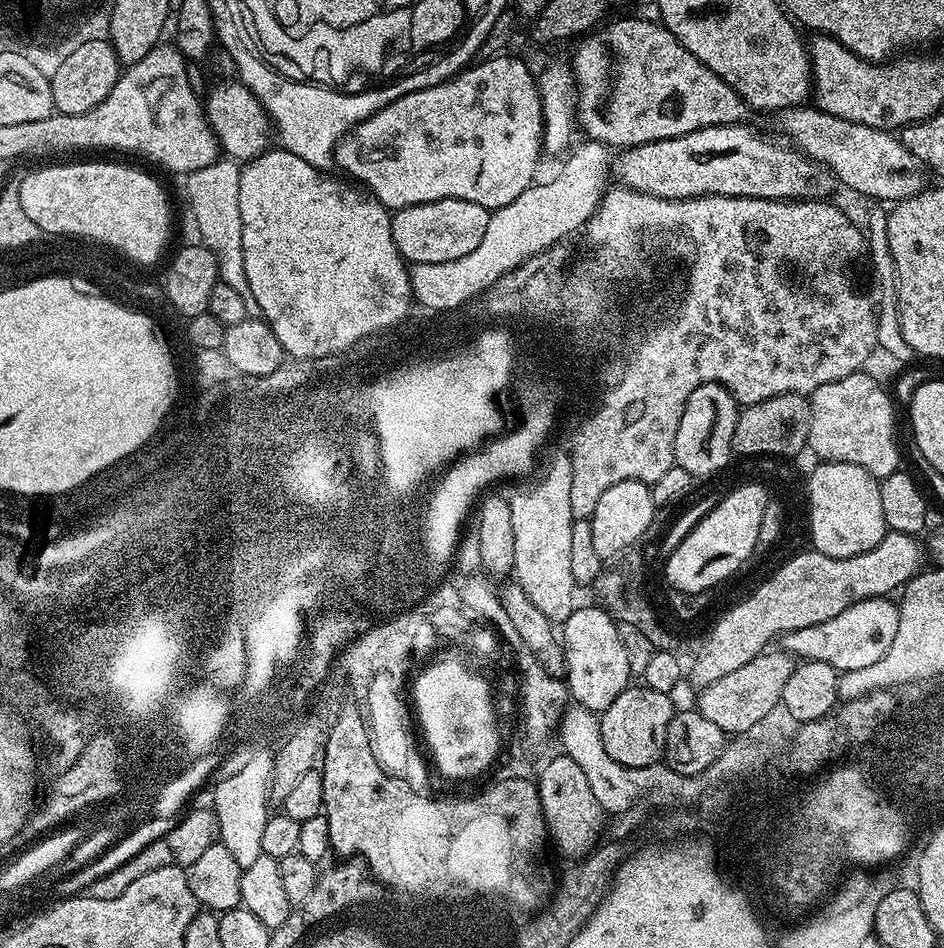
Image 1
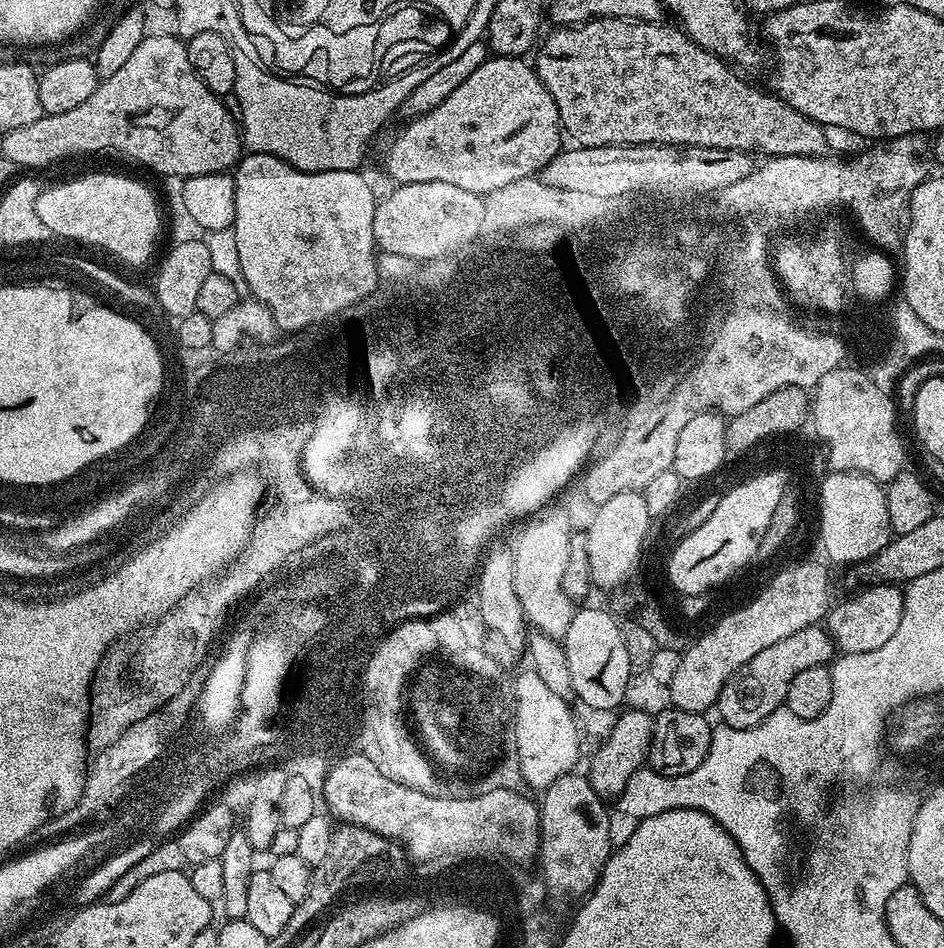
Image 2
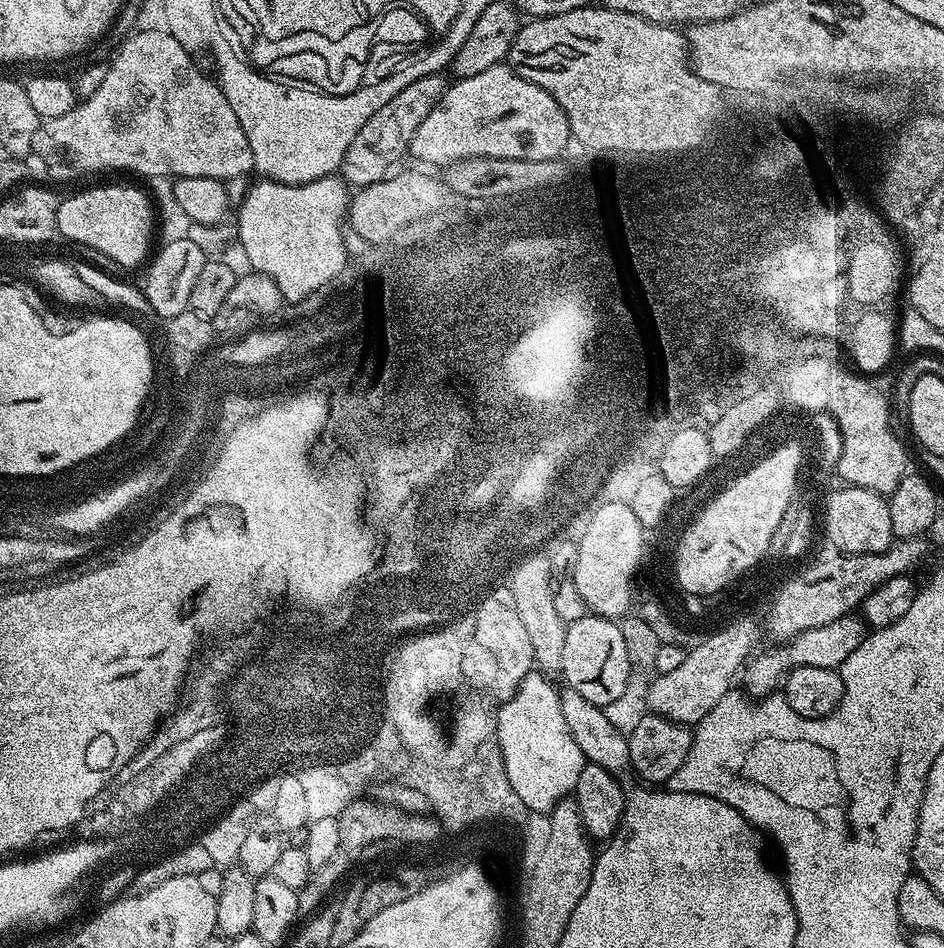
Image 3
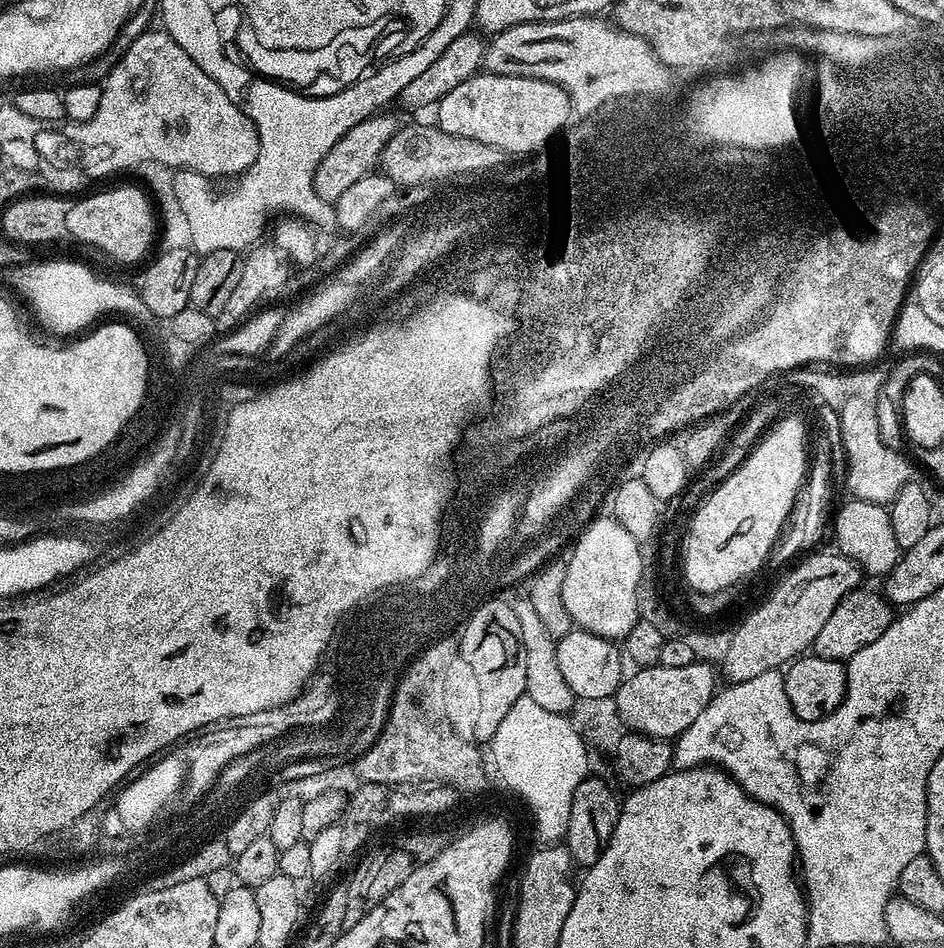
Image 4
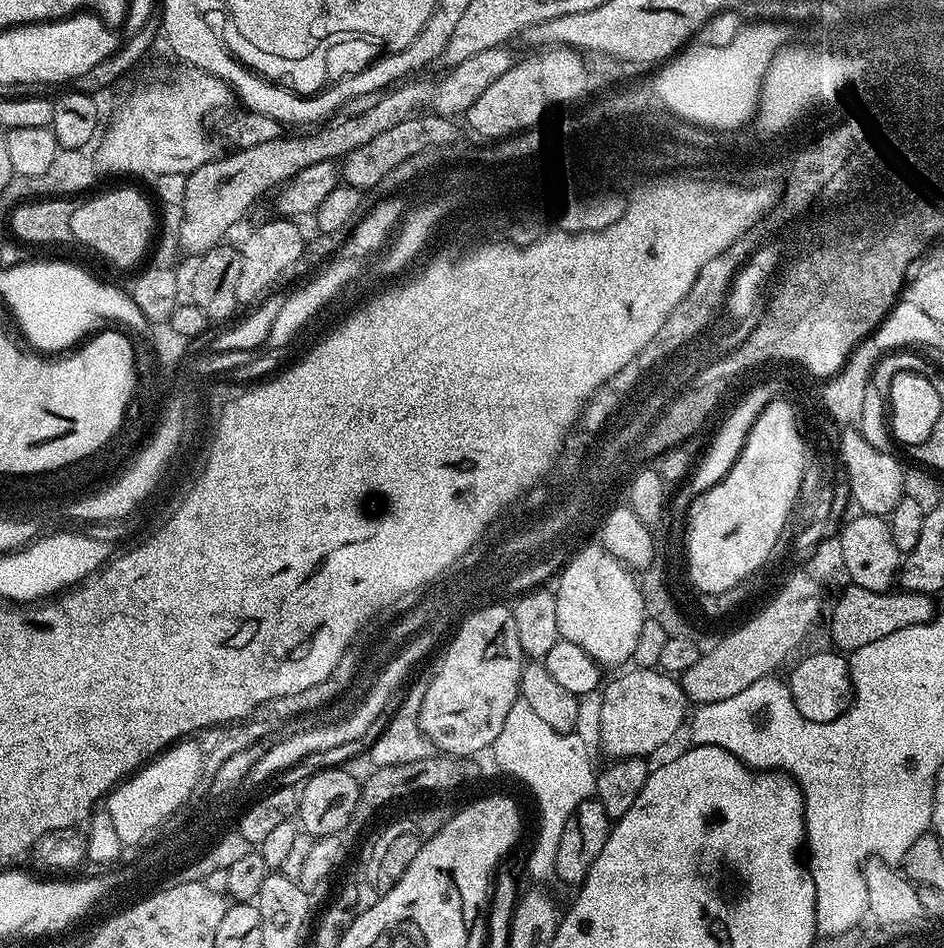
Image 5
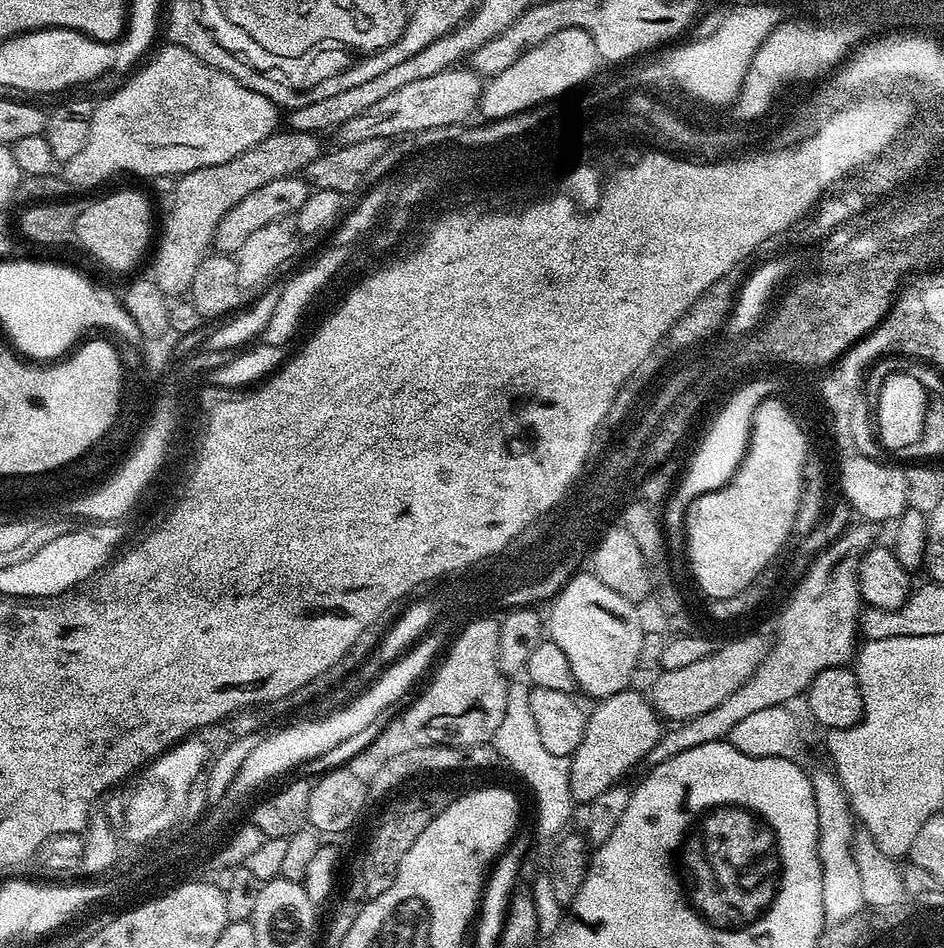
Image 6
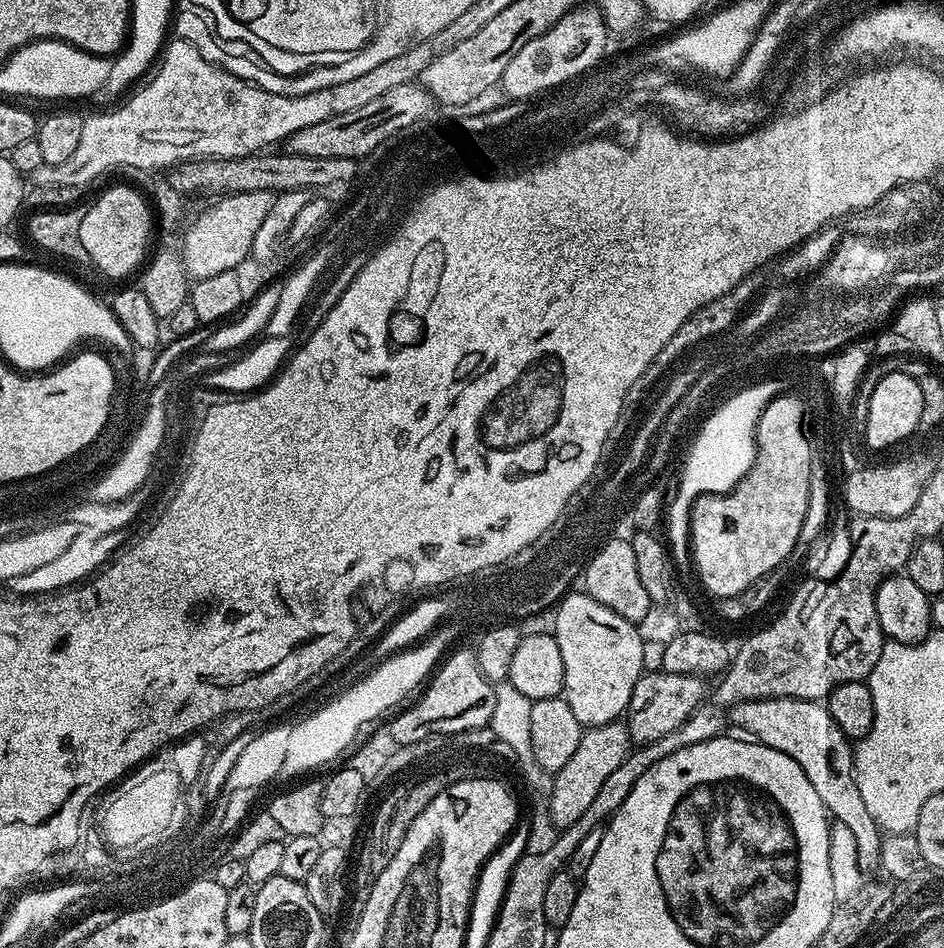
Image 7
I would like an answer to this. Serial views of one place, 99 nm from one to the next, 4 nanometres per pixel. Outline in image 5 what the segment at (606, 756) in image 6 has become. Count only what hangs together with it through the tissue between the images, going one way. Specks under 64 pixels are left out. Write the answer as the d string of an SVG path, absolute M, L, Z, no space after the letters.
M633 667L631 671L614 677L609 684L607 681L599 693L600 744L608 758L651 757L651 752L670 743L676 731L683 724L685 727L690 712L688 695L675 675L656 668Z

